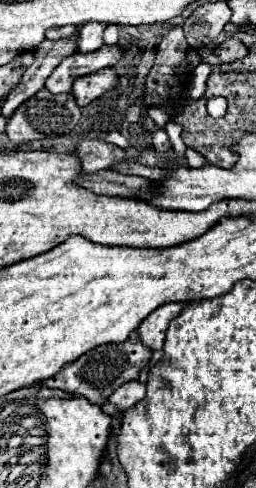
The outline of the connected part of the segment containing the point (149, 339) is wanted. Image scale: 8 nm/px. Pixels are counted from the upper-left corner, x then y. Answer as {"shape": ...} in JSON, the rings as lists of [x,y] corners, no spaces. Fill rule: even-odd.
{"shape":[[[166,303],[150,313],[146,321],[140,323],[138,335],[144,345],[148,345],[152,351],[162,349],[164,345],[164,333],[168,329],[168,323],[184,309],[184,303]]]}

